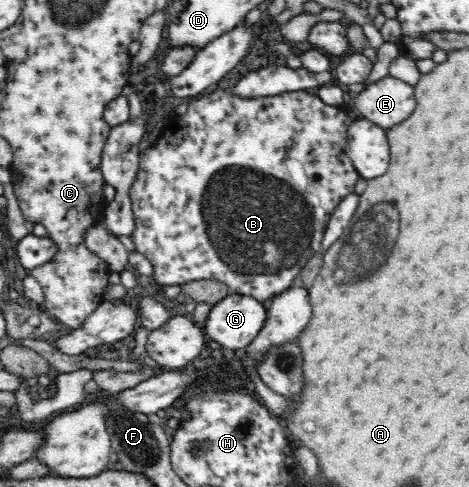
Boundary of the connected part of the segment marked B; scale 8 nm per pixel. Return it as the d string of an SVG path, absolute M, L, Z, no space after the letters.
M221 87L210 95L189 103L187 112L179 116L173 124L166 125L157 143L143 151L139 161L139 172L130 189L135 219L135 228L130 238L135 251L149 259L156 284L166 287L189 284L195 280L216 280L224 284L230 294L250 296L257 302L267 304L274 296L297 282L303 267L322 250L322 241L330 216L348 194L355 193L355 184L360 177L346 153L346 138L349 125L352 124L347 113L342 106L327 106L316 94L304 90L247 99L234 96L228 89Z

